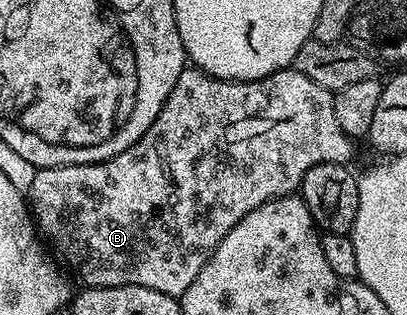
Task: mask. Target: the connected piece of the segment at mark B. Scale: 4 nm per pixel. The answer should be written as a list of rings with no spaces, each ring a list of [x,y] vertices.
[[[185,67],[157,119],[132,149],[108,161],[36,171],[29,208],[38,232],[79,272],[84,286],[104,289],[136,285],[182,298],[221,239],[249,211],[275,197],[294,194],[302,186],[303,176],[321,163],[352,164],[356,142],[337,123],[332,90],[305,79],[293,67],[277,74],[279,77],[269,75],[271,81],[218,81],[197,68]]]

